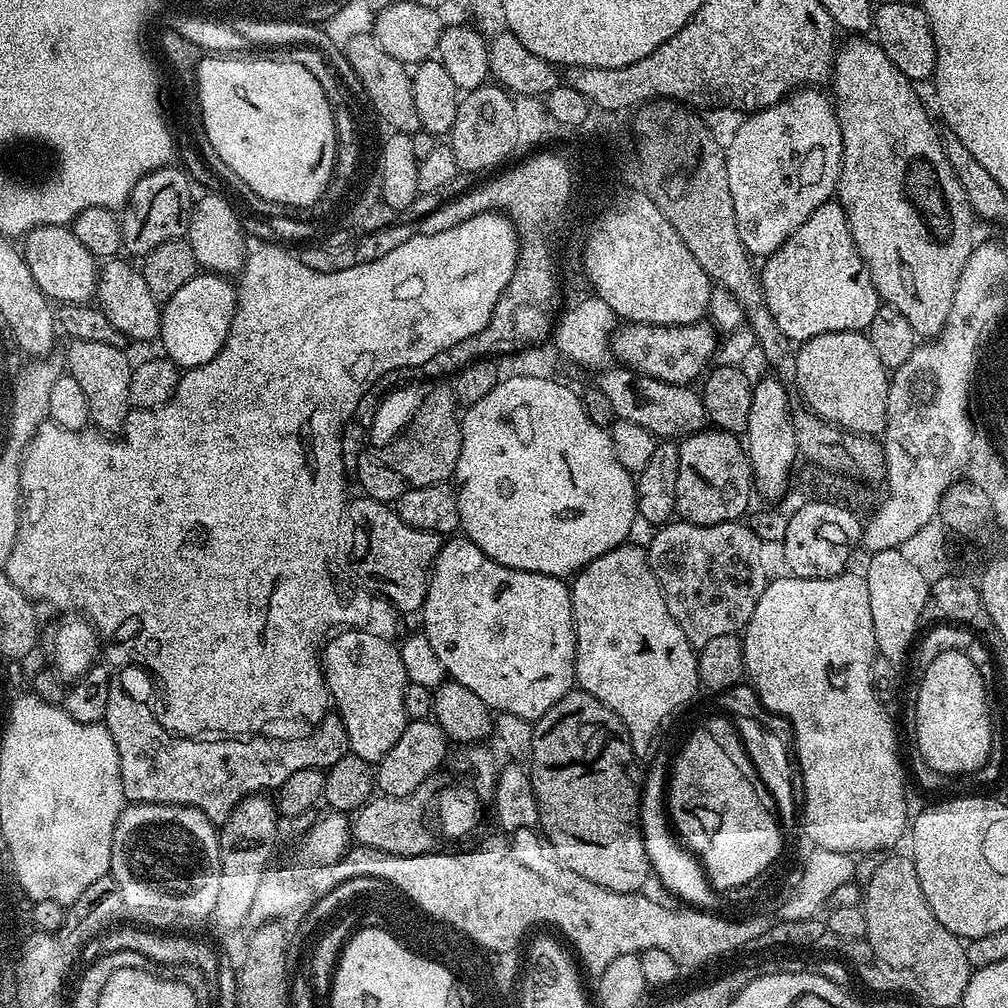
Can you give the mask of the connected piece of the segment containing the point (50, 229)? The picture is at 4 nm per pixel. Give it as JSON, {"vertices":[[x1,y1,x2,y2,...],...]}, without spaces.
{"vertices":[[41,224,33,227,22,241,27,249,32,251,26,260,30,266,30,274,34,274,34,282,38,282,49,301,82,304,93,299,98,260,90,255,86,246,82,246,82,242,78,242,78,238,74,238,71,227,62,224]]}

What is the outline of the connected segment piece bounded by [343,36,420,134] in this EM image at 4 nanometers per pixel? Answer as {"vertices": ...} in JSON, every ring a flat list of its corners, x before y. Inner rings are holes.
{"vertices":[[353,40,349,44,349,51,343,55,346,64,352,67,354,75,360,79,372,108,389,124,392,132,411,134,420,128,418,110,414,110,414,98,412,97,412,78,409,69,401,60,396,58,389,49,380,52,380,49,372,46,372,40]]}

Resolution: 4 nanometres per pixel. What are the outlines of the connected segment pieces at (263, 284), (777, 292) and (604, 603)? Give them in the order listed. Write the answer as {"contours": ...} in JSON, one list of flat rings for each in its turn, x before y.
{"contours":[[[496,210,479,212,478,215,470,218,466,222,458,222,458,226,454,226,450,230,442,230,441,232,421,231,419,234,410,237,406,242,402,242,402,246,397,246,396,249,390,250,390,254,385,254,383,258,378,258,374,262,366,262,365,264,356,263,350,266,349,269,339,270,338,273,316,273,310,266,302,263,299,255,295,251,293,253,287,252,286,249,279,248,279,246,284,246,276,242,273,243,260,244,253,252,251,249,245,255,244,266,238,276,236,313,232,319,228,337,224,339,224,345,220,347,218,354,214,354,214,358,210,358,210,362,206,362,197,368,187,369,180,377,175,394,165,404,147,410,129,411,128,419,125,420,122,429,124,440,116,440,120,438,109,438,107,435,101,434,96,430,81,430,78,432,66,430,65,428,50,430,46,434,39,436,37,444,32,444,32,453,26,462,28,471,24,476,24,488,26,489,26,498,30,502,27,504,24,512,24,529,16,536,14,550,10,554,6,565,6,573,10,582,18,590,24,592,28,599,33,602,45,600,46,603,53,604,56,608,64,608,60,610,67,610,72,614,83,614,87,616,92,621,93,626,96,627,96,631,100,634,102,656,105,661,107,659,109,660,109,662,107,661,109,665,137,664,140,668,149,668,152,671,153,678,156,679,157,686,160,687,161,708,158,708,160,725,168,732,175,734,175,736,200,738,205,734,223,734,228,738,236,738,241,734,259,733,263,729,260,728,263,724,272,724,275,720,312,720,311,722,319,722,329,711,330,697,328,695,328,686,324,682,322,645,325,643,329,633,339,629,341,626,363,625,362,614,363,612,368,612,368,605,362,602,362,597,355,596,351,590,344,588,342,578,334,571,334,553,336,552,336,496,341,494,340,492,336,492,336,488,340,488,346,483,346,476,344,476,344,456,346,457,346,452,342,447,344,426,352,420,352,411,355,410,355,406,357,406,358,400,362,398,362,394,371,390,373,382,378,377,383,376,387,372,395,373,397,371,396,368,423,369,424,364,440,351,452,347,458,342,462,342,463,339,469,339,471,336,478,335,490,322,499,296,502,295,507,284,511,282,511,276,515,272,518,255,517,229,507,215,501,214]],[[835,199,827,200,778,251,763,261,764,269,759,269,760,285,766,294,766,306,770,306,770,314,774,314,774,322,778,322,778,330,786,334,793,342,803,342,818,334,831,332,864,332,870,322,874,322,874,314,878,314,881,298,872,275,864,266,864,259,856,249,856,240,852,237,850,217]],[[625,542,619,544,614,550,610,550,606,554,602,554,598,558,594,558,594,562,590,562,586,567,581,568,576,573,570,584,572,594,572,621,576,627,576,678,575,683,579,685,583,691,590,693,594,698,598,698,614,715,624,724,624,729,628,732,628,737,632,739,632,751,637,757,647,757,653,751,652,743,656,740,656,735,660,732,660,727,679,710,683,704,688,704,695,694,696,688,701,687,700,675,698,674,698,666,696,665,697,649,692,647,691,642,686,638,686,634,682,634,682,630,678,626,678,622,674,622,674,618,670,614,670,610,666,606,666,598,662,594,662,590,658,586,658,582,654,578,654,574,648,565,648,553,643,547,640,548,633,542]]]}

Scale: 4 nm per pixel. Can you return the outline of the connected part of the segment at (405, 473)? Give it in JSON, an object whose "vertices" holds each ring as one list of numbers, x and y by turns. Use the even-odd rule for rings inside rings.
{"vertices":[[428,388,423,393,417,413,406,425,404,432,382,448,386,466,402,474,405,485,414,488,451,481,455,477,458,454,462,450,461,423,462,416,453,389]]}

